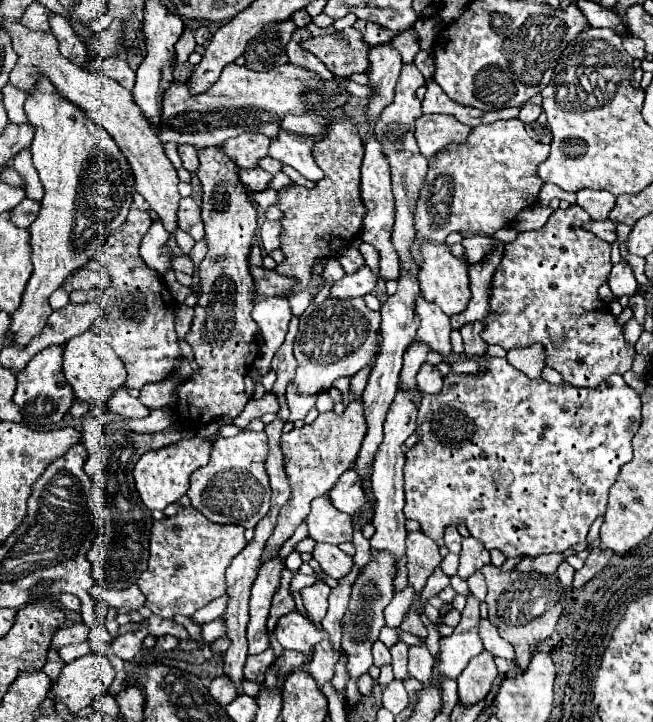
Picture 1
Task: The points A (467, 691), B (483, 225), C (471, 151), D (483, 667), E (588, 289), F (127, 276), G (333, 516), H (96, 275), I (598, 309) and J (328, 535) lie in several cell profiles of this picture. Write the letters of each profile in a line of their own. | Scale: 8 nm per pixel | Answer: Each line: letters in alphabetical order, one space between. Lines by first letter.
A D
B C
E I
F
G J
H

